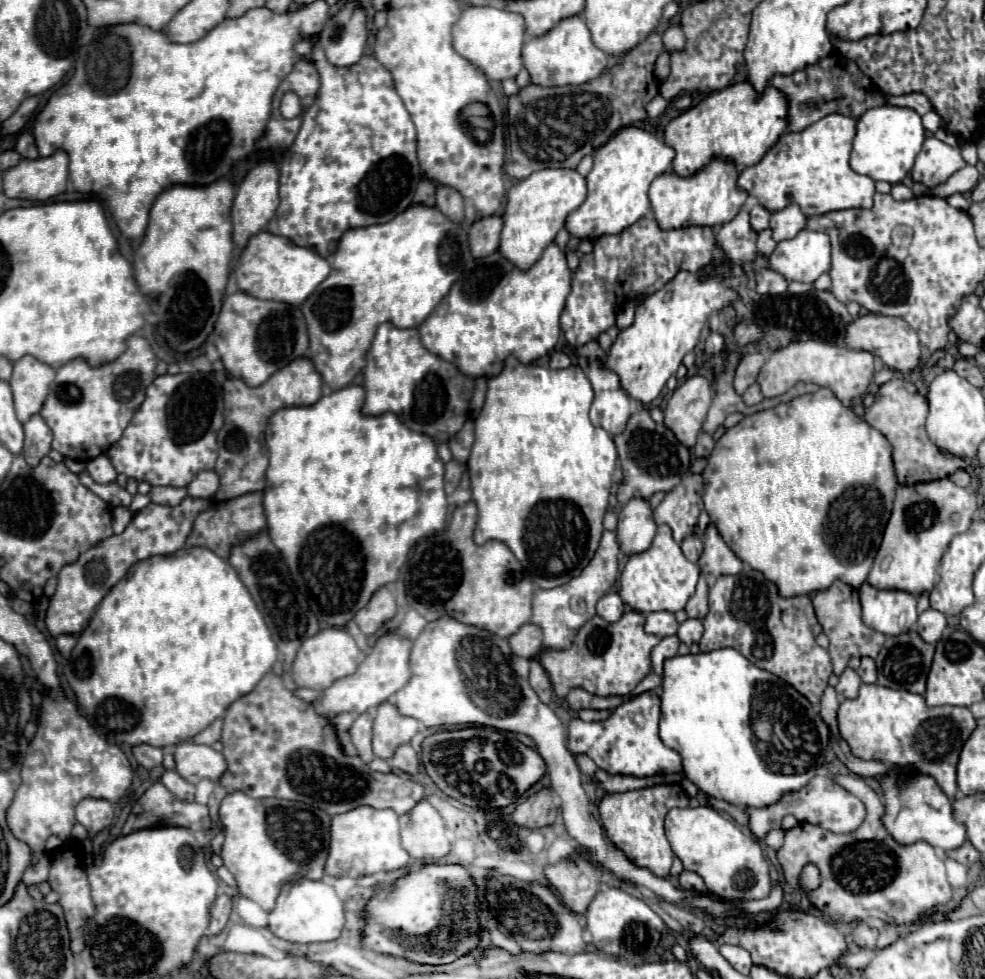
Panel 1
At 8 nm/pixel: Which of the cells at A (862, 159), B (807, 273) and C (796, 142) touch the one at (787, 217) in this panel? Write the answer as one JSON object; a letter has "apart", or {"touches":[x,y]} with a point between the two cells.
{"A":"apart","B":{"touches":[793,237]},"C":{"touches":[795,204]}}

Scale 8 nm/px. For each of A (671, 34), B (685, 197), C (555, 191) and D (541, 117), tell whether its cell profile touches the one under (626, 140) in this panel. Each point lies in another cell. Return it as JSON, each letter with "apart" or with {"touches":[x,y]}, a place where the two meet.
{"A":"apart","B":{"touches":[649,187]},"C":{"touches":[581,203]},"D":{"touches":[614,134]}}

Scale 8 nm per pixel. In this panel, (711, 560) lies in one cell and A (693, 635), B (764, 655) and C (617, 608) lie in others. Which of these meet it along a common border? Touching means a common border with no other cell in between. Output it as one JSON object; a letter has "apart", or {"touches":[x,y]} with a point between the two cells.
{"A":"apart","B":{"touches":[730,573]},"C":"apart"}

